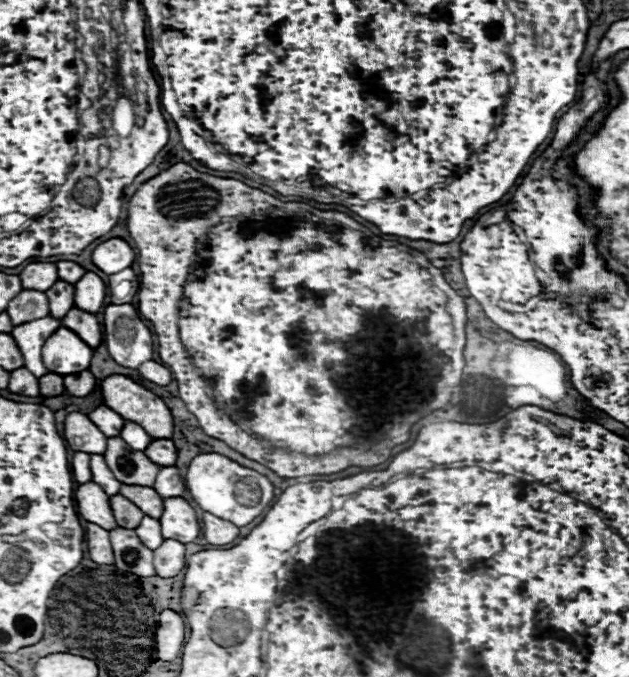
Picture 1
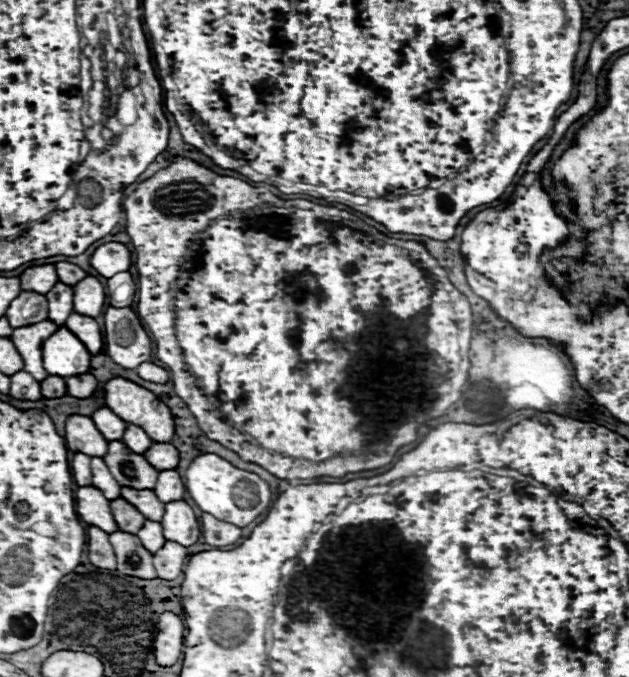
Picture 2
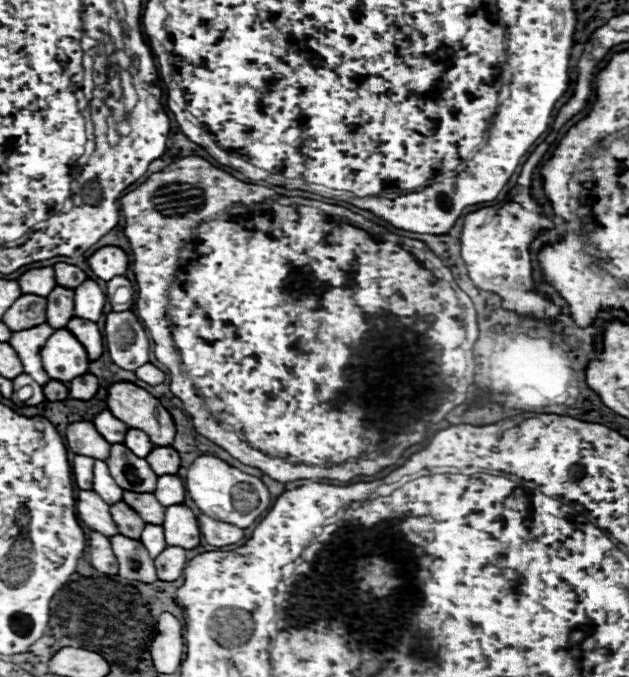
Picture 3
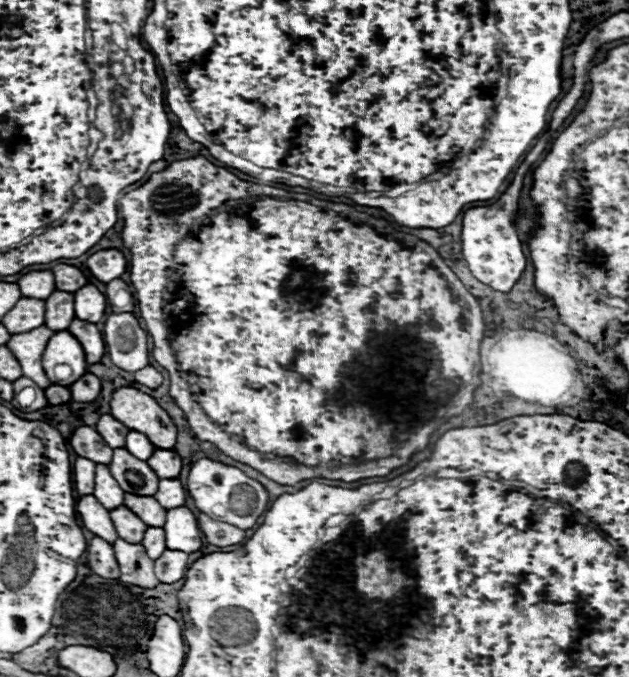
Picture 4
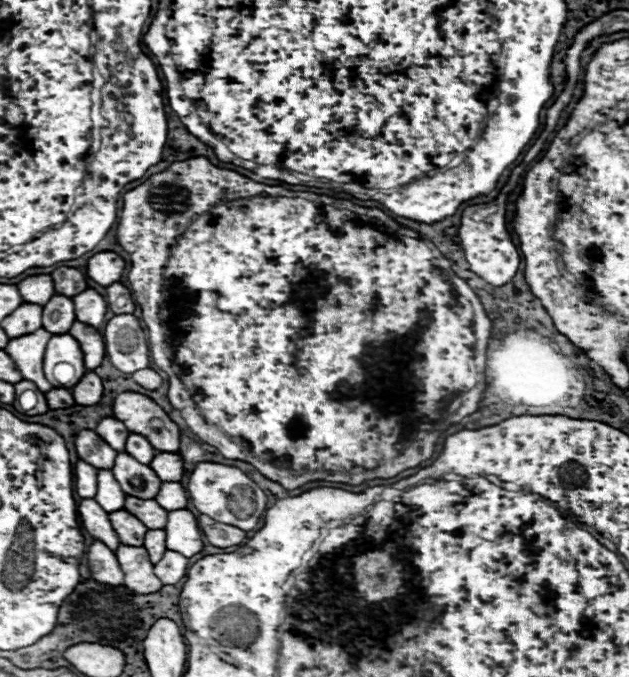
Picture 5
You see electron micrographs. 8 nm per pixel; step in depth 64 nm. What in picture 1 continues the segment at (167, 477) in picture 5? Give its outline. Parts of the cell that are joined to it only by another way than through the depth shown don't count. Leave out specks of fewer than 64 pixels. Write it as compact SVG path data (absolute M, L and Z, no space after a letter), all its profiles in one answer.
M160 438L160 440L152 440L148 446L146 446L146 456L150 460L154 460L154 464L158 466L172 466L176 464L176 456L178 456L178 450L174 446L172 440L166 440L166 438Z

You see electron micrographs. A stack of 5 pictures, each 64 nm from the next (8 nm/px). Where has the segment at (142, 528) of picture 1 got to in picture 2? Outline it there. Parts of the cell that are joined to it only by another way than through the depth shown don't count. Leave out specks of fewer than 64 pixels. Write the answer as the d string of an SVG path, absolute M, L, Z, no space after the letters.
M146 520L144 526L138 530L138 538L146 546L146 550L150 550L152 554L158 552L166 542L164 536L162 536L162 524L160 522L150 522L150 520Z

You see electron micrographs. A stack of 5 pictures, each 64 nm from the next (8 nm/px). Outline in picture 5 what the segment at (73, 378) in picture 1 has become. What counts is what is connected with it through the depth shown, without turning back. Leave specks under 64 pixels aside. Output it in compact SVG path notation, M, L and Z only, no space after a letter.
M88 372L86 376L82 376L82 382L78 382L78 386L72 388L76 404L82 404L82 406L92 406L100 402L102 392L104 392L102 380L94 372Z

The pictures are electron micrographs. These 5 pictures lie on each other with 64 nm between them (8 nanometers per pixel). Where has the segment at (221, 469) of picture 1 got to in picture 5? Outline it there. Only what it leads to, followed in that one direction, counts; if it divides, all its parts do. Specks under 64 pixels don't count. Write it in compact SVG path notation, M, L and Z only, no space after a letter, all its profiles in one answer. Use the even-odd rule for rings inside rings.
M198 462L196 464L196 468L192 470L190 480L188 480L188 494L190 494L190 498L192 498L198 512L214 518L216 522L236 526L236 528L240 528L244 532L256 528L260 516L266 510L266 500L268 500L264 490L256 482L252 482L242 470L238 470L234 466L214 464L214 462ZM238 486L250 486L250 490L254 490L254 494L258 494L258 510L254 510L254 514L250 514L250 518L246 518L246 512L240 512L240 518L234 518L234 514L230 514L230 506L226 506L226 502L230 502L230 490L238 490Z

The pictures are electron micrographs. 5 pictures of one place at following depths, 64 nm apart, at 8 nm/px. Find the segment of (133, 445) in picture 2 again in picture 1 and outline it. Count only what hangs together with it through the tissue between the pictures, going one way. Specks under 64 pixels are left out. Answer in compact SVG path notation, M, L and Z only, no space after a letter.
M134 422L124 424L124 428L120 430L120 438L134 450L144 450L152 442L150 434L146 434L146 430Z

